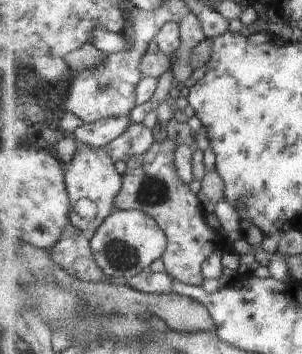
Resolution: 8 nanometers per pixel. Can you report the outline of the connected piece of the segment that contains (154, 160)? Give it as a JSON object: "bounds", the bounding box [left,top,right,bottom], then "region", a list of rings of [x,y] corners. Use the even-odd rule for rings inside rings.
{"bounds":[115,138,225,286],"region":[[[166,138],[163,142],[155,143],[143,156],[131,158],[127,163],[123,190],[115,208],[142,210],[158,219],[170,242],[163,258],[168,273],[176,280],[201,286],[206,280],[203,276],[203,264],[213,256],[216,248],[224,249],[225,244],[215,243],[219,232],[207,222],[208,212],[205,211],[199,194],[195,194],[191,184],[187,184],[179,176],[178,163],[175,162],[179,147],[175,140]]]}

